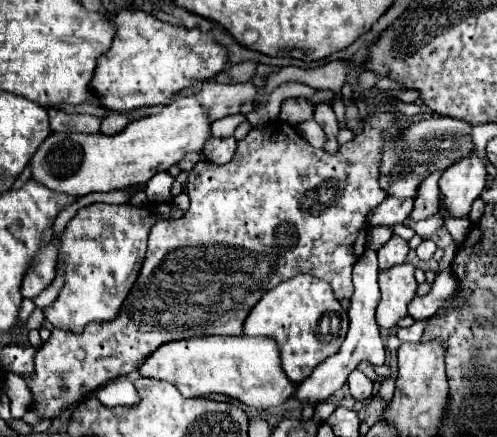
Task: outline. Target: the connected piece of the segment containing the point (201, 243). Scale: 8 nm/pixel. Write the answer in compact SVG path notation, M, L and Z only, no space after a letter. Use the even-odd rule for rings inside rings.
M372 113L366 115L364 119L364 131L360 135L356 135L352 141L348 141L346 145L342 145L336 153L328 153L324 149L316 149L312 147L298 131L294 131L288 123L284 121L274 121L268 123L264 127L254 127L242 141L238 141L236 153L232 157L230 163L226 165L214 165L206 159L200 159L194 169L190 171L190 179L186 183L186 193L190 197L190 209L184 213L182 219L168 219L168 221L158 221L152 231L150 231L150 239L148 239L148 253L146 253L146 261L142 265L140 277L134 283L128 299L124 301L124 307L118 315L118 319L108 321L108 323L90 323L82 335L70 333L70 331L62 331L62 329L54 329L50 339L36 351L34 357L34 365L36 365L36 373L32 379L26 379L32 395L34 395L34 405L32 409L40 411L44 417L58 417L62 413L62 409L66 409L68 405L72 405L74 401L82 399L86 393L90 393L92 389L96 389L98 385L106 383L108 379L126 375L130 371L134 371L138 365L142 365L142 361L146 361L146 357L156 351L160 345L176 341L176 339L188 339L188 337L198 337L198 335L242 335L242 327L244 321L248 317L248 313L252 311L252 307L262 299L264 293L268 293L270 289L274 289L278 283L298 275L298 273L308 273L314 275L318 279L324 279L326 283L332 285L336 299L348 299L352 297L352 267L358 261L358 257L364 253L366 249L366 241L368 241L368 223L366 223L366 215L370 209L374 209L380 201L384 201L384 197L388 197L388 193L380 187L380 161L382 161L382 153L386 143L396 141L400 137L400 133L404 131L404 127L400 125L400 119L394 113Z

